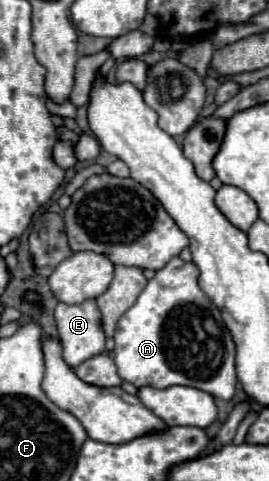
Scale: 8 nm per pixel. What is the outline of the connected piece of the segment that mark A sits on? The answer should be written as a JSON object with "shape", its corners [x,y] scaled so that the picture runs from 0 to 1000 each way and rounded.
{"shape":[[[669,534],[632,538],[580,572],[550,584],[543,601],[520,609],[506,630],[446,659],[424,696],[424,751],[439,763],[439,780],[506,800],[506,805],[632,805],[632,800],[699,800],[751,809],[810,830],[862,830],[877,805],[877,721],[848,680],[825,667],[810,638],[758,613],[736,593],[736,555],[706,543],[677,543]]]}

